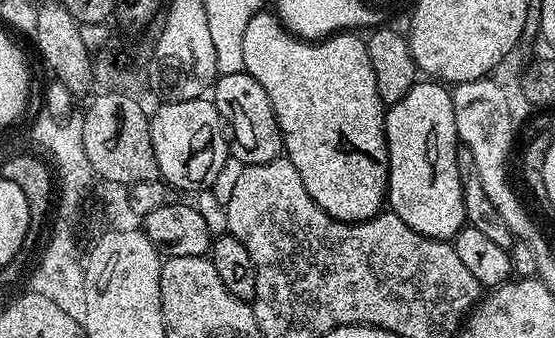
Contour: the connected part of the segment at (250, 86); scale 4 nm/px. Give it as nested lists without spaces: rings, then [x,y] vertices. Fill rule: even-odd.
[[[249,72],[221,75],[210,89],[210,99],[220,115],[220,128],[224,132],[224,141],[228,144],[231,159],[245,166],[281,159],[284,139],[272,103],[266,90],[262,90],[262,86]]]

